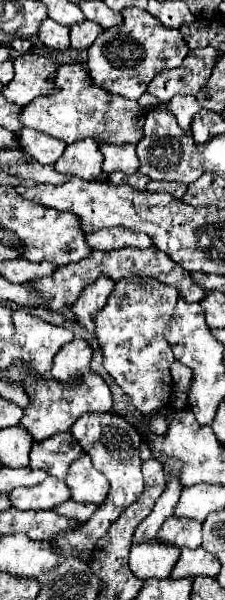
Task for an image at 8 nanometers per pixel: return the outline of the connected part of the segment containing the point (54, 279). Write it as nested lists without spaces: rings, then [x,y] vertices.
[[[150,246],[146,250],[140,250],[140,248],[122,248],[122,250],[110,250],[110,252],[92,250],[82,262],[56,268],[56,272],[52,276],[46,276],[46,278],[40,278],[34,282],[26,282],[26,286],[30,286],[30,290],[38,290],[38,294],[42,294],[46,310],[62,312],[62,310],[72,308],[72,302],[78,300],[84,286],[92,284],[98,276],[106,276],[114,282],[120,282],[124,278],[140,278],[140,280],[152,278],[152,280],[158,280],[162,284],[168,284],[168,286],[174,286],[176,290],[180,290],[178,294],[180,294],[180,298],[186,298],[186,302],[200,302],[206,294],[198,284],[192,282],[190,274],[186,270],[182,270],[182,266],[172,262],[156,246]]]

